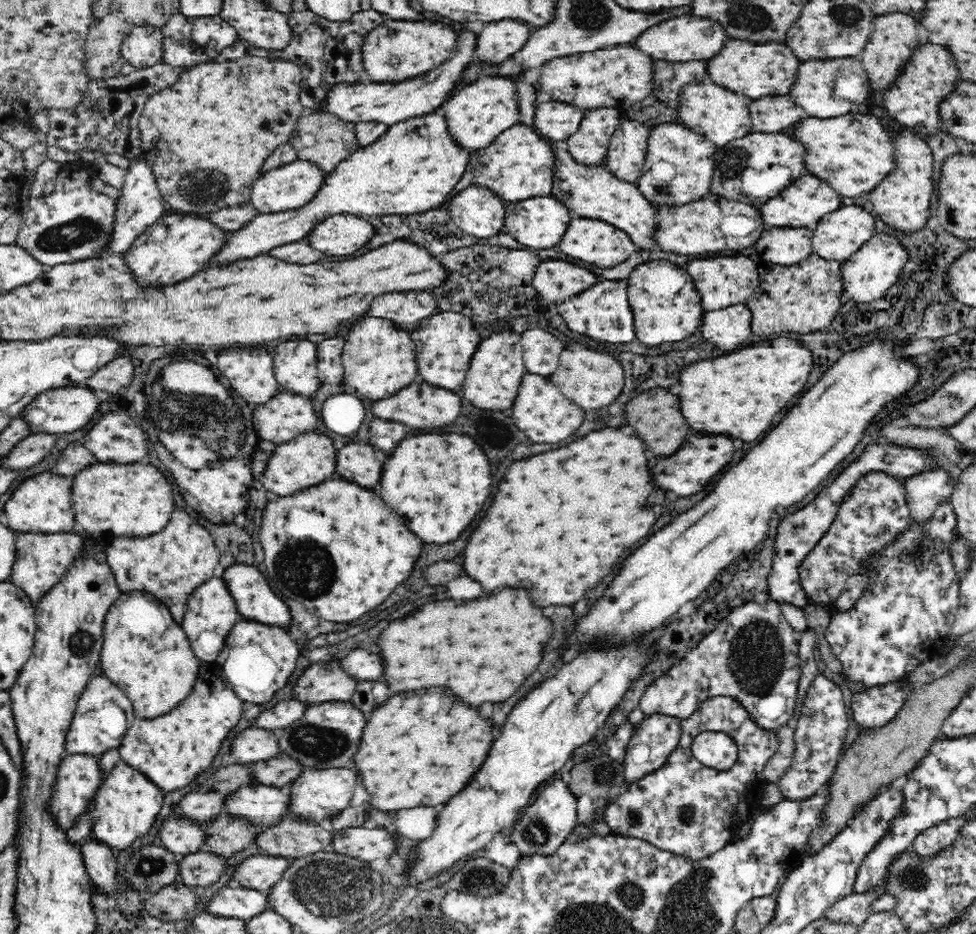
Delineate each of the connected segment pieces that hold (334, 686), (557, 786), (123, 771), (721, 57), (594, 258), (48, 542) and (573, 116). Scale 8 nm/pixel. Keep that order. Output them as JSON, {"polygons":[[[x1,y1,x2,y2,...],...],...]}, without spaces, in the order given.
{"polygons":[[[314,664,304,670,302,676,298,676,294,688,293,698,305,705,316,703,348,700,354,692,354,686,350,684,350,676,346,676,338,666,332,668,332,664,326,668,324,664]],[[559,777,546,782,534,797,532,803,525,806,520,817,512,826,512,841,516,843,522,855,553,854,576,828,578,814,577,796,569,789,569,783]],[[124,761,104,776,99,789,94,794,93,837,115,851,126,849,139,837,148,833,160,812,165,791,154,782,145,771,130,766]],[[726,40,722,50,706,62,707,80,718,82,734,92,746,94,750,98,760,96,782,96,790,90,790,82,794,82,794,74,798,70,798,60,794,54,782,44,762,44,746,42,746,40]],[[572,218,562,240,558,242,558,250,572,258,580,258,584,262,592,262,592,264,610,268,614,264,624,262,632,252,636,251,636,244,630,240,630,236,624,230,618,230,602,219]],[[42,531,15,532,16,560,12,562,9,581,26,591,26,594,35,603,50,586,58,582,58,578,66,572,74,556,78,554,78,548,82,546,82,538,75,532,56,532,42,534]],[[560,101,538,103,535,123,542,134,553,140,566,141,578,130,582,112,583,109]]]}

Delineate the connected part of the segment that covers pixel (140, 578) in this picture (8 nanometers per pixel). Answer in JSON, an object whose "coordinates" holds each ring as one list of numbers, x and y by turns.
{"coordinates":[[174,510,158,534,144,538,114,538,106,552,121,592,149,592,162,600,174,618,178,618,178,624,182,622,186,600,192,590,206,582,206,578,220,576,216,574,221,562,214,538,184,510]]}

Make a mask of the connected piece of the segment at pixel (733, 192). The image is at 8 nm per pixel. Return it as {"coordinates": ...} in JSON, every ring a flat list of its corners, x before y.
{"coordinates":[[750,132,742,138,730,140,724,146,717,147,713,157,715,166,710,180,710,193,722,194,726,198,736,198,740,202,750,202,754,196,758,198,758,194,752,192,750,182,740,182,740,176,744,176,744,172,748,172,746,168,752,168,754,172,762,172,768,166,786,166,786,168,790,168,790,178,792,180,798,178,800,174,808,174,806,170,802,170,802,146,798,146,798,142,794,142,792,138,780,133]]}

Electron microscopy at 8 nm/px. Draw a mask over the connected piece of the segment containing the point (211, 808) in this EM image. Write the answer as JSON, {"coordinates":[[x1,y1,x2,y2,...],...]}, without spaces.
{"coordinates":[[191,791,182,796,177,805,177,815,201,825,221,813,222,798,223,796,218,793,202,794,198,791]]}

